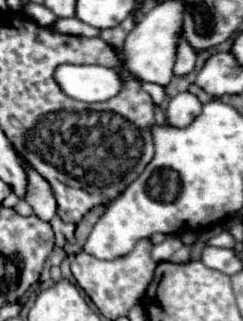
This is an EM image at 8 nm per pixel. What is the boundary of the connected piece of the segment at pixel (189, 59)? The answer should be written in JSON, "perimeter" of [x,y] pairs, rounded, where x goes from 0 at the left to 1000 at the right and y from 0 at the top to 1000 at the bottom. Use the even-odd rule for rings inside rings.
{"perimeter":[[[741,121],[733,134],[733,178],[724,178],[724,202],[716,202],[716,234],[765,234],[757,221],[798,221],[807,202],[807,165],[790,159],[790,146],[774,146],[765,121]]]}

